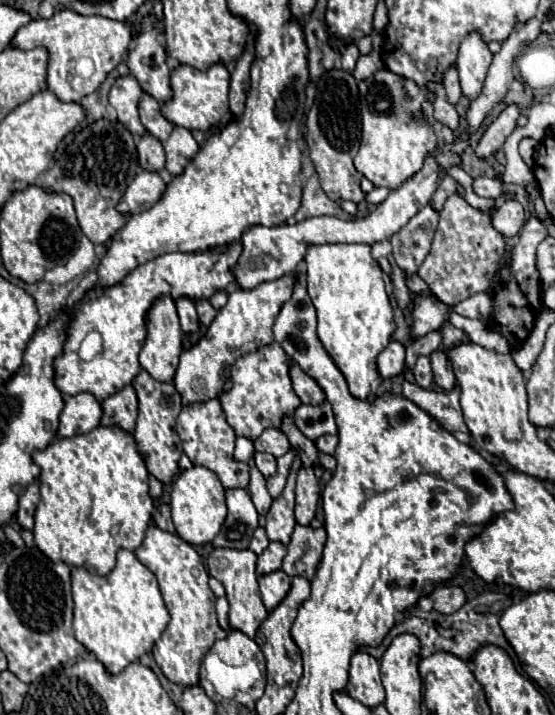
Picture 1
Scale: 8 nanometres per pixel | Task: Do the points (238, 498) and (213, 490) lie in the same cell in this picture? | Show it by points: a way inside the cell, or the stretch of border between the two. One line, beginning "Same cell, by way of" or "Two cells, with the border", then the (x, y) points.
Two cells, with the border (210, 543), (217, 536), (227, 518), (226, 490)

